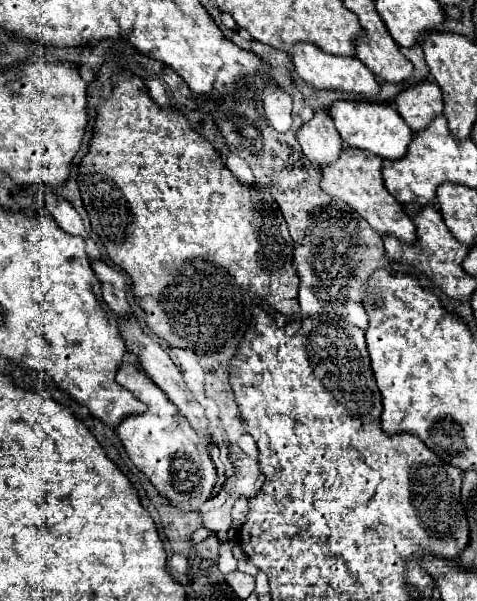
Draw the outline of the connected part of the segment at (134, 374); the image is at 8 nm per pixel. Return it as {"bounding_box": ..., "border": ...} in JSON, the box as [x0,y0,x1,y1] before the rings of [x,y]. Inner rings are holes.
{"bounding_box":[116,363,218,511],"border":[[[124,363],[116,375],[116,381],[134,393],[136,399],[146,403],[148,411],[132,415],[120,423],[116,435],[124,445],[130,461],[150,479],[162,497],[166,497],[180,511],[198,511],[204,501],[212,497],[218,475],[210,459],[206,443],[194,433],[188,419],[178,413],[174,403],[148,379],[138,367]]]}

